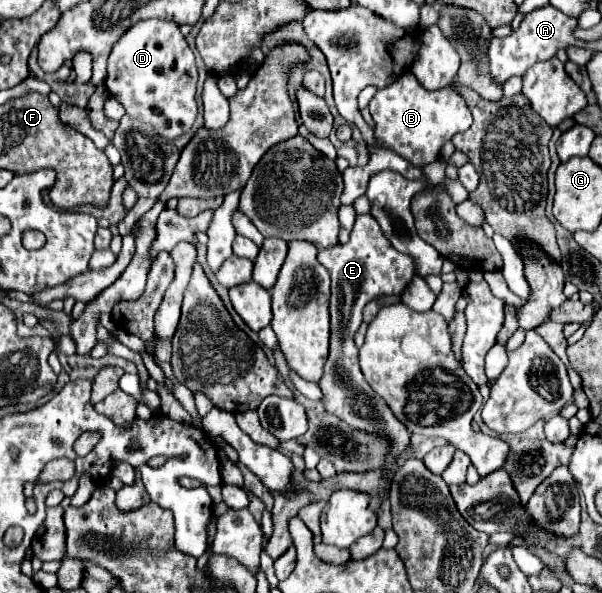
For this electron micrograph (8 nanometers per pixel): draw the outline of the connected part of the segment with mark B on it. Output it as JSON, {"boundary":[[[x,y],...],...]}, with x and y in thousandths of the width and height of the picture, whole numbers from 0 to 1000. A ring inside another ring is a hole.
{"boundary":[[[674,121],[674,125],[668,125],[664,132],[658,132],[648,145],[641,145],[641,148],[635,148],[635,152],[628,152],[625,159],[621,159],[621,165],[615,169],[615,192],[618,192],[618,199],[621,199],[621,233],[625,233],[625,246],[615,246],[615,250],[625,250],[625,253],[651,253],[651,256],[658,256],[658,260],[664,260],[668,266],[674,266],[678,273],[684,273],[691,283],[704,283],[708,277],[714,277],[714,273],[724,273],[728,266],[731,266],[731,253],[734,253],[734,246],[754,229],[754,226],[761,226],[761,223],[771,223],[771,219],[777,219],[781,216],[781,209],[784,209],[784,192],[781,192],[781,182],[774,179],[774,172],[771,172],[771,165],[761,159],[761,152],[754,152],[757,145],[754,142],[748,142],[748,145],[741,145],[741,148],[731,148],[731,152],[721,152],[721,155],[708,155],[698,142],[694,142],[694,135],[688,132],[688,125],[684,121]]]}

